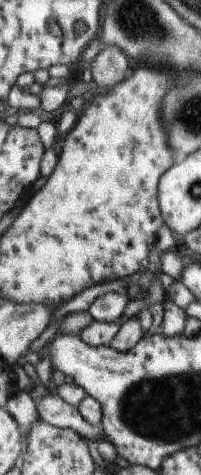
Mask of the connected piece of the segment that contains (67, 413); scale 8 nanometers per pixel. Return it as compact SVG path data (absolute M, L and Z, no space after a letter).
M48 394L38 405L40 419L50 425L76 430L82 437L98 443L100 440L108 440L102 427L88 423L88 420L78 411L74 405L66 403L64 399L53 394Z

